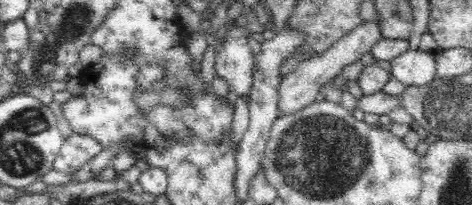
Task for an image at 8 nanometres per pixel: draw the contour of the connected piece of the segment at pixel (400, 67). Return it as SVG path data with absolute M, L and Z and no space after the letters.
M409 49L388 62L392 77L406 86L422 86L436 77L435 56L432 52Z

